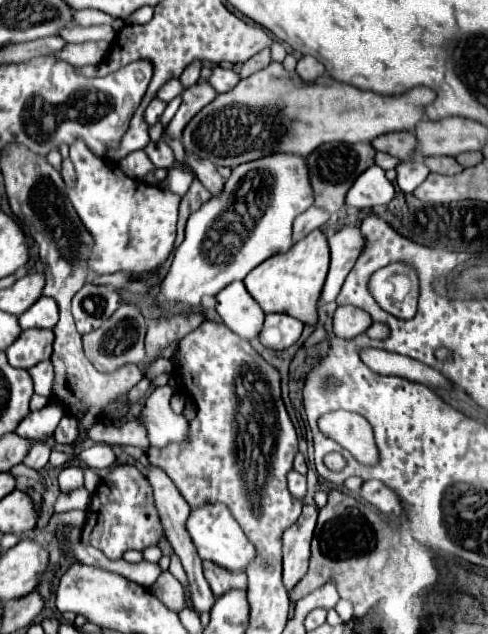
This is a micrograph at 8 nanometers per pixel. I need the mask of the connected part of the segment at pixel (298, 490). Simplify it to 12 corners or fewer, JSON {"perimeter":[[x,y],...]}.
{"perimeter":[[291,470],[289,492],[297,500],[307,494],[305,476]]}

